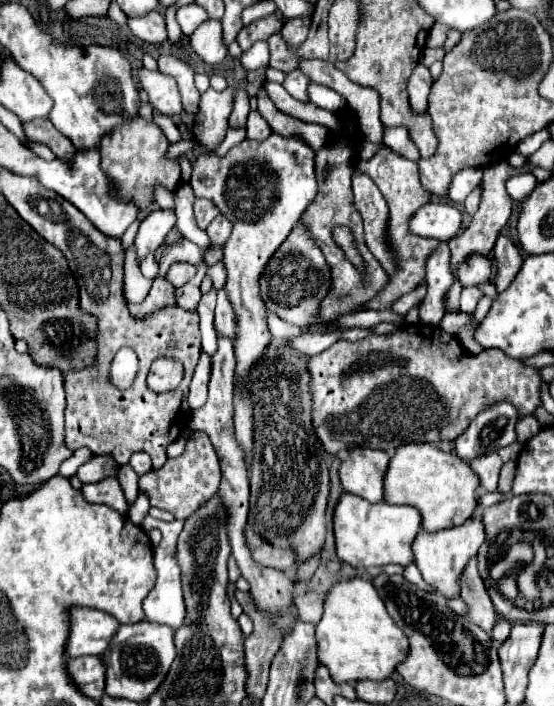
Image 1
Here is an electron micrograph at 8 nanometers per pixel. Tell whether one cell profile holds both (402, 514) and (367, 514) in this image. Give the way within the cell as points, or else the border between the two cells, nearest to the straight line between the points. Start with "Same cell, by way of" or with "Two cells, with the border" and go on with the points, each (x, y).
Same cell, by way of (385, 514)

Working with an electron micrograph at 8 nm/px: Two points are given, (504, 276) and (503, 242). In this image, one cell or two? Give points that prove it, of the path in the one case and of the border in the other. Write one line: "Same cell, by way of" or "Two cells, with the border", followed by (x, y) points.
Same cell, by way of (500, 252)

